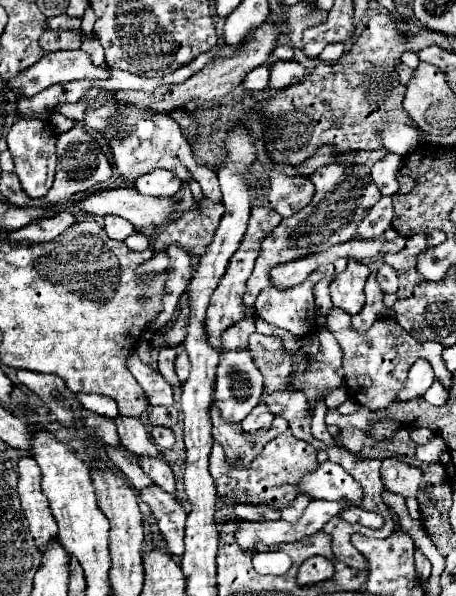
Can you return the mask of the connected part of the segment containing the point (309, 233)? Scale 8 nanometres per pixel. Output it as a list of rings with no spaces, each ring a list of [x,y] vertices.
[[[326,165],[326,167],[318,169],[310,179],[314,179],[314,185],[316,185],[314,199],[302,211],[298,211],[296,215],[284,219],[284,223],[280,223],[262,241],[262,249],[260,249],[260,257],[256,259],[254,273],[250,275],[250,279],[246,283],[244,303],[248,307],[252,307],[256,303],[256,295],[264,287],[270,285],[270,279],[268,279],[270,267],[274,267],[276,263],[292,261],[296,257],[320,253],[320,251],[324,251],[332,245],[338,245],[338,243],[344,243],[344,241],[352,239],[356,235],[358,221],[364,215],[368,215],[368,211],[382,197],[368,173],[342,173],[340,175],[340,165]]]

